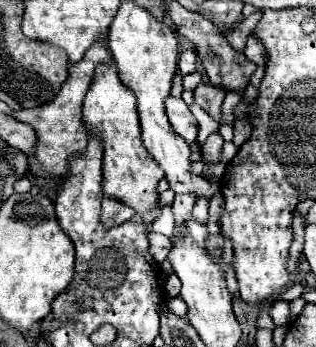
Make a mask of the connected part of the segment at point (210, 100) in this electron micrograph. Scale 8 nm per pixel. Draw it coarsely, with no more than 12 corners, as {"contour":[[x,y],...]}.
{"contour":[[209,82],[195,88],[199,104],[215,122],[225,124],[225,90]]}

